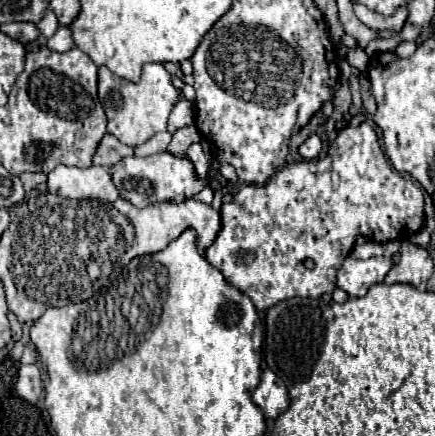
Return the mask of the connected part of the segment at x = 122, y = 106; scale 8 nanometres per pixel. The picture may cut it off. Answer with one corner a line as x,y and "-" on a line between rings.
147,63
143,67
143,75
139,83
121,81
119,83
119,99
117,99
117,75
113,75
107,67
99,67
99,101
107,113
107,131
115,135
121,143
129,147
137,147
149,141
155,133
167,131
167,119
177,103
179,91
171,85
171,73
159,63

